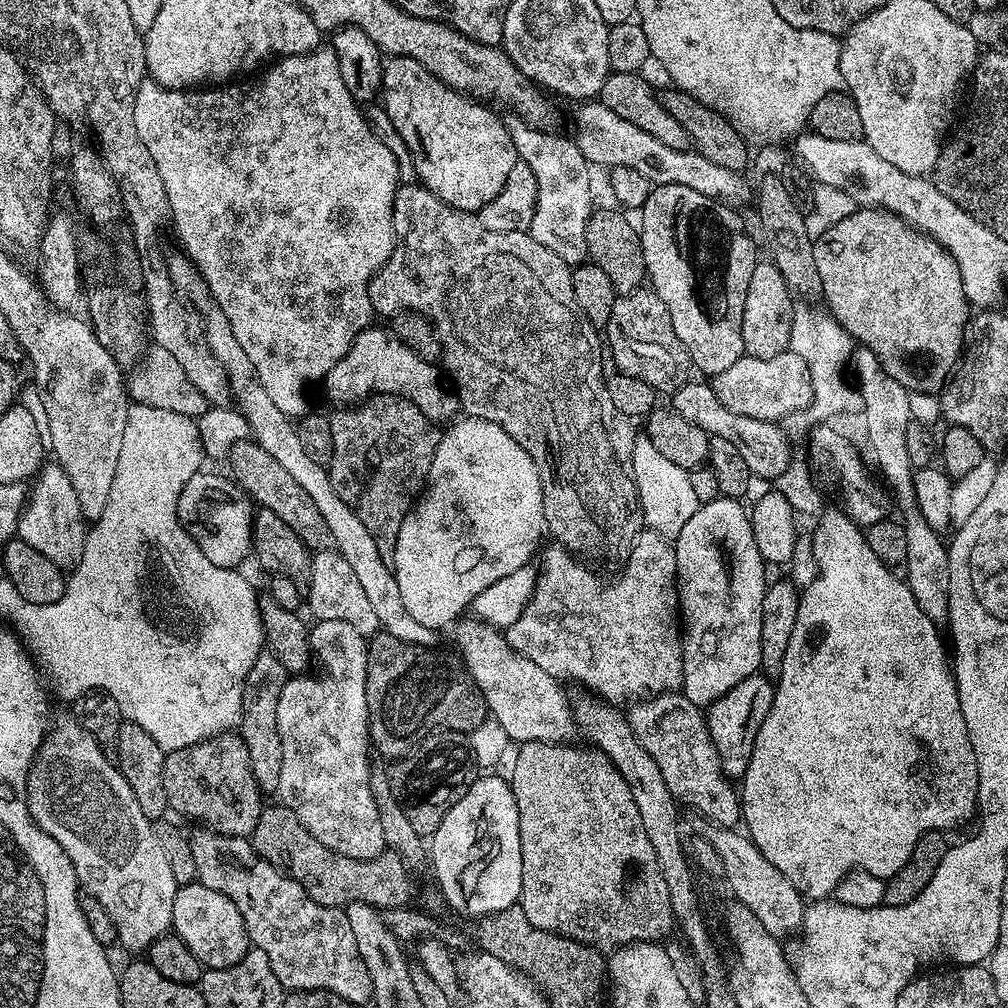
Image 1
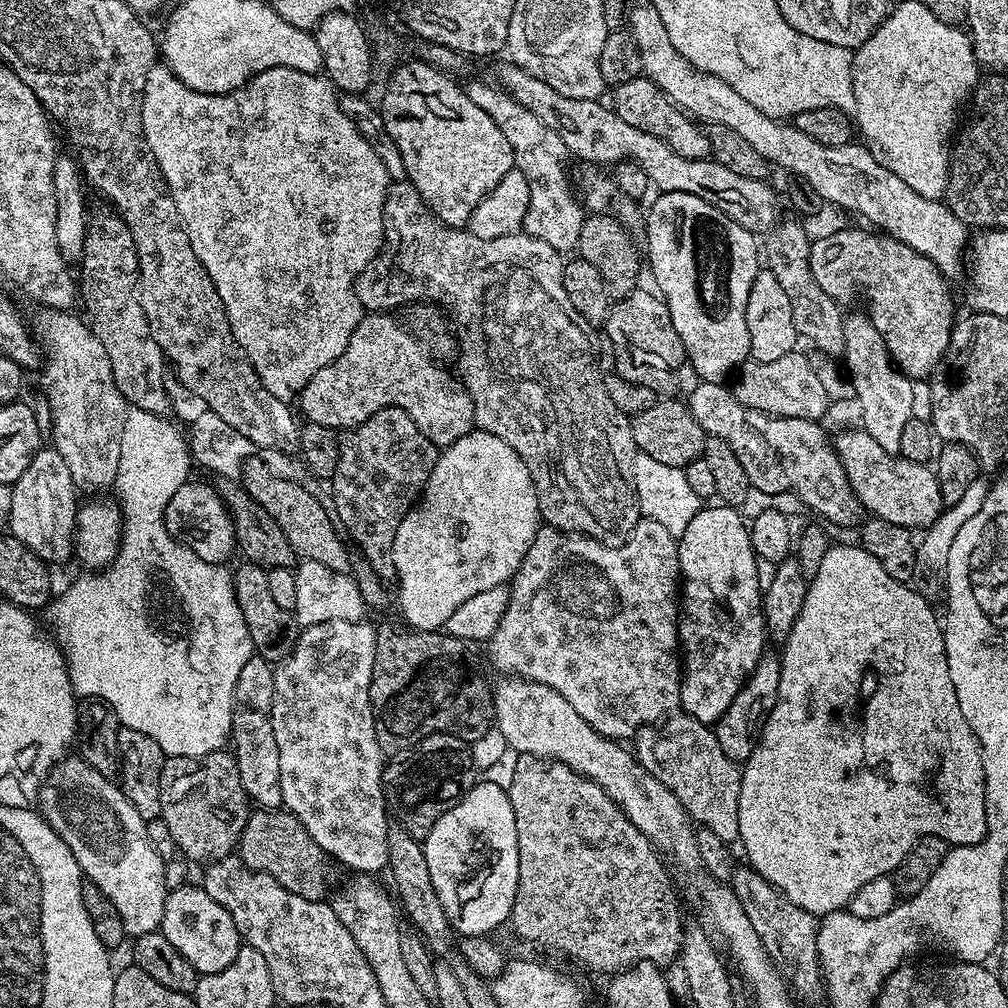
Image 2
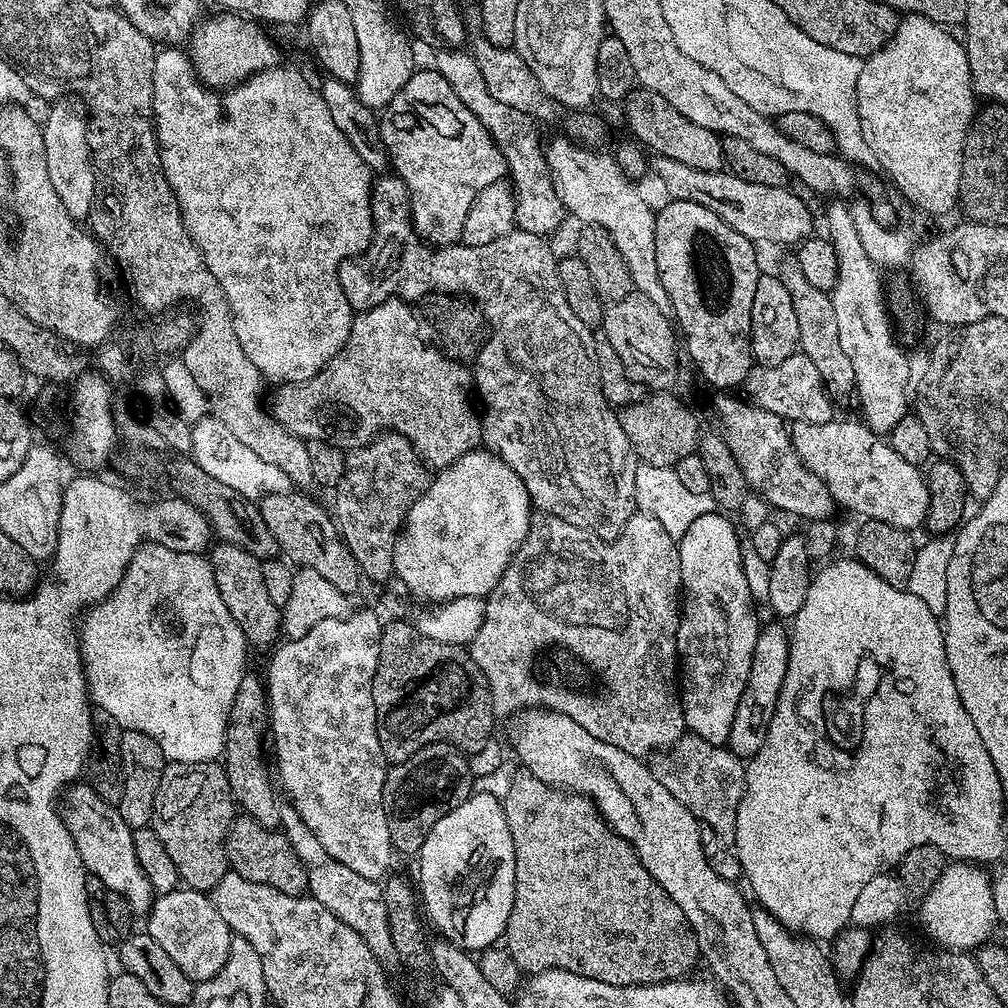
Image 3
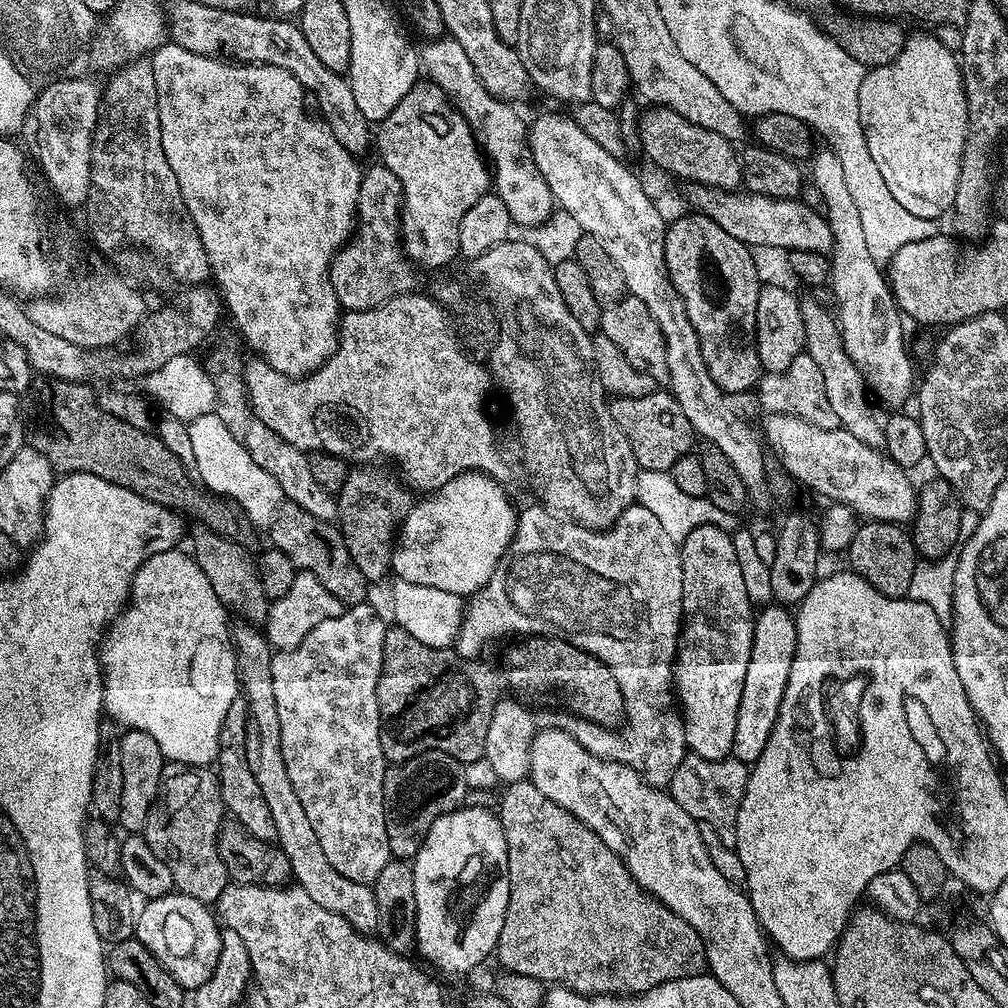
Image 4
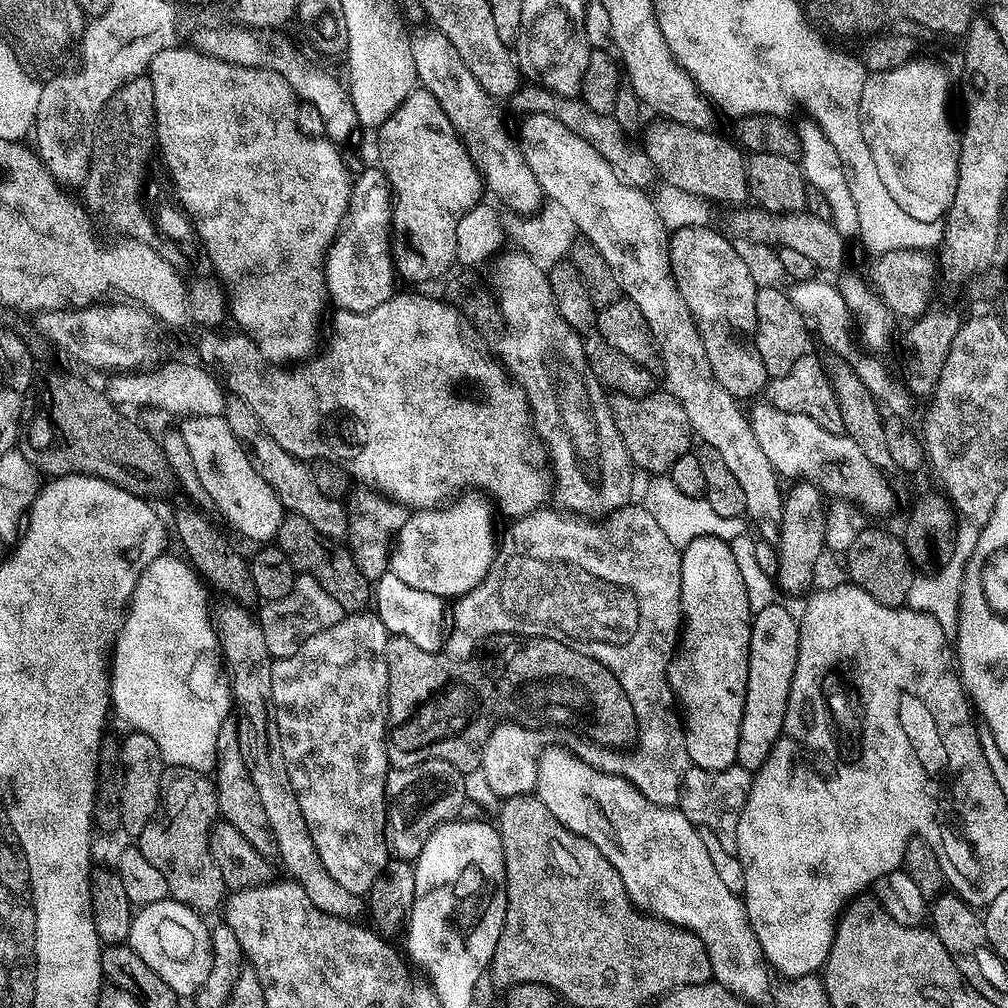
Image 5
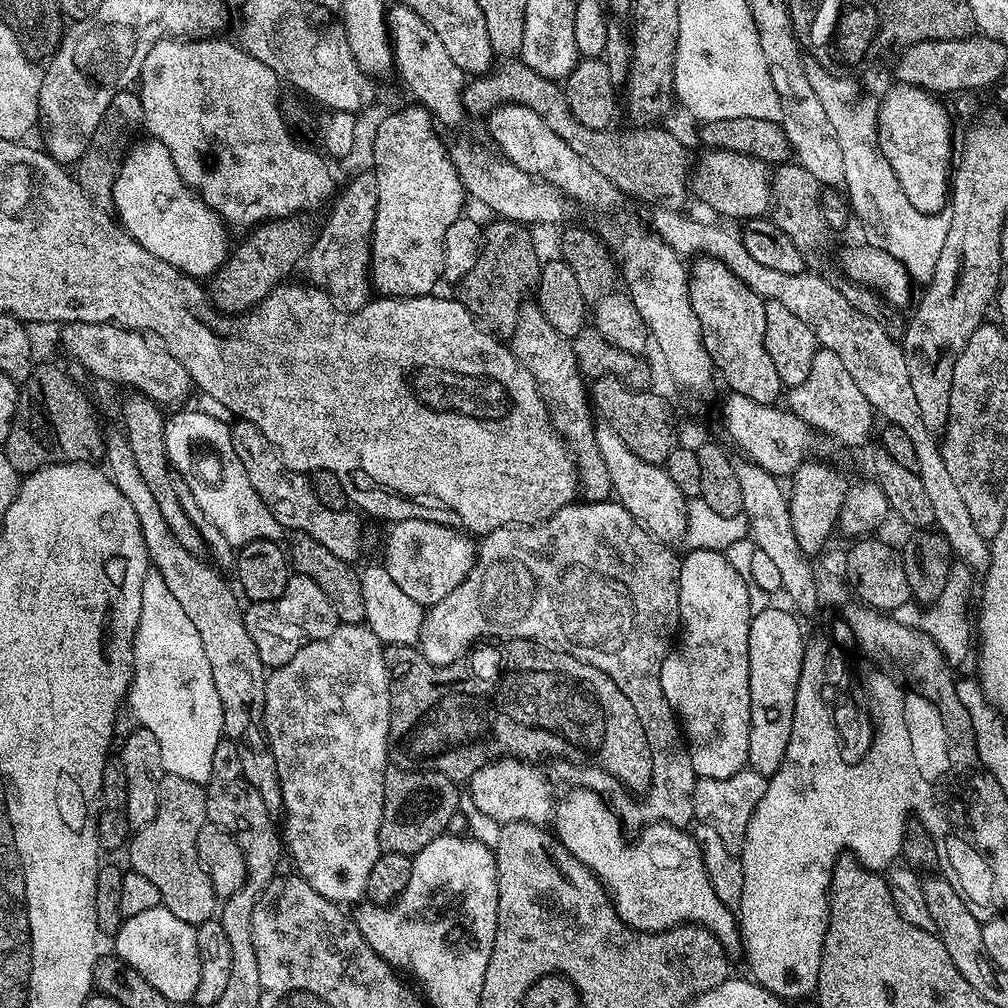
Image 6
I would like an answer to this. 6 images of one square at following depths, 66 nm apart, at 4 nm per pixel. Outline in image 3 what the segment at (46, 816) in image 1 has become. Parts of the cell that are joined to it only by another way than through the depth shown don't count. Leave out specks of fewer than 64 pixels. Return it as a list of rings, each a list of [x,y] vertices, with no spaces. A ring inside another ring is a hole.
[[[77,782],[63,793],[62,815],[74,838],[74,846],[78,846],[85,869],[110,886],[110,890],[122,894],[133,913],[147,913],[152,907],[154,893],[136,857],[132,837],[134,830],[122,818],[119,807],[107,804],[92,789],[91,783]]]

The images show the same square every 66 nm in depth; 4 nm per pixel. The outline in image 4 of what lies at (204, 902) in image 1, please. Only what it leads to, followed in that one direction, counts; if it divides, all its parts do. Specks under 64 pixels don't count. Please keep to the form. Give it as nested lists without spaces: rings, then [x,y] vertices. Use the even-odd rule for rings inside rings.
[[[169,894],[149,900],[139,909],[135,939],[154,954],[182,987],[195,990],[206,983],[210,974],[214,974],[214,966],[218,966],[221,931],[221,925],[209,905],[198,902],[198,898]]]

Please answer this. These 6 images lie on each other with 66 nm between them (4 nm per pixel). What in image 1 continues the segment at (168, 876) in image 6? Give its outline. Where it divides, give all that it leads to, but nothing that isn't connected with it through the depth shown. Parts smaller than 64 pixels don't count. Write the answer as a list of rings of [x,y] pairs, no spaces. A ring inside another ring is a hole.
[[[235,731],[221,732],[164,758],[164,789],[169,809],[180,816],[201,820],[205,829],[224,836],[251,837],[266,807],[262,789],[250,770],[250,756]]]

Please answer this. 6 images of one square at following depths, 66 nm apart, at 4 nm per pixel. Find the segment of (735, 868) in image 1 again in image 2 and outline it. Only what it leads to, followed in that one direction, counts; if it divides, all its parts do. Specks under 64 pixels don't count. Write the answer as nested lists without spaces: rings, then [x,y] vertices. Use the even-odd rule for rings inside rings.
[[[737,867],[732,873],[730,887],[736,893],[738,902],[742,902],[742,910],[746,910],[746,918],[750,918],[754,934],[758,934],[766,954],[790,985],[791,991],[804,1000],[821,999],[824,996],[824,977],[820,975],[816,945],[817,917],[794,906],[777,888],[772,887],[771,882],[761,878],[750,867]]]

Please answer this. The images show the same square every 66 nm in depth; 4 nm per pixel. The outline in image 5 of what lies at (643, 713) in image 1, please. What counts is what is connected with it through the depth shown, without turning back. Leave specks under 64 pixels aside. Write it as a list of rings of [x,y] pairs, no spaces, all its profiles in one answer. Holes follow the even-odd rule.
[[[695,766],[689,767],[688,773],[684,776],[678,807],[685,818],[697,828],[714,830],[714,834],[718,834],[722,842],[722,847],[735,852],[738,846],[738,820],[752,790],[753,779],[753,773],[739,766],[717,772],[702,770]]]

